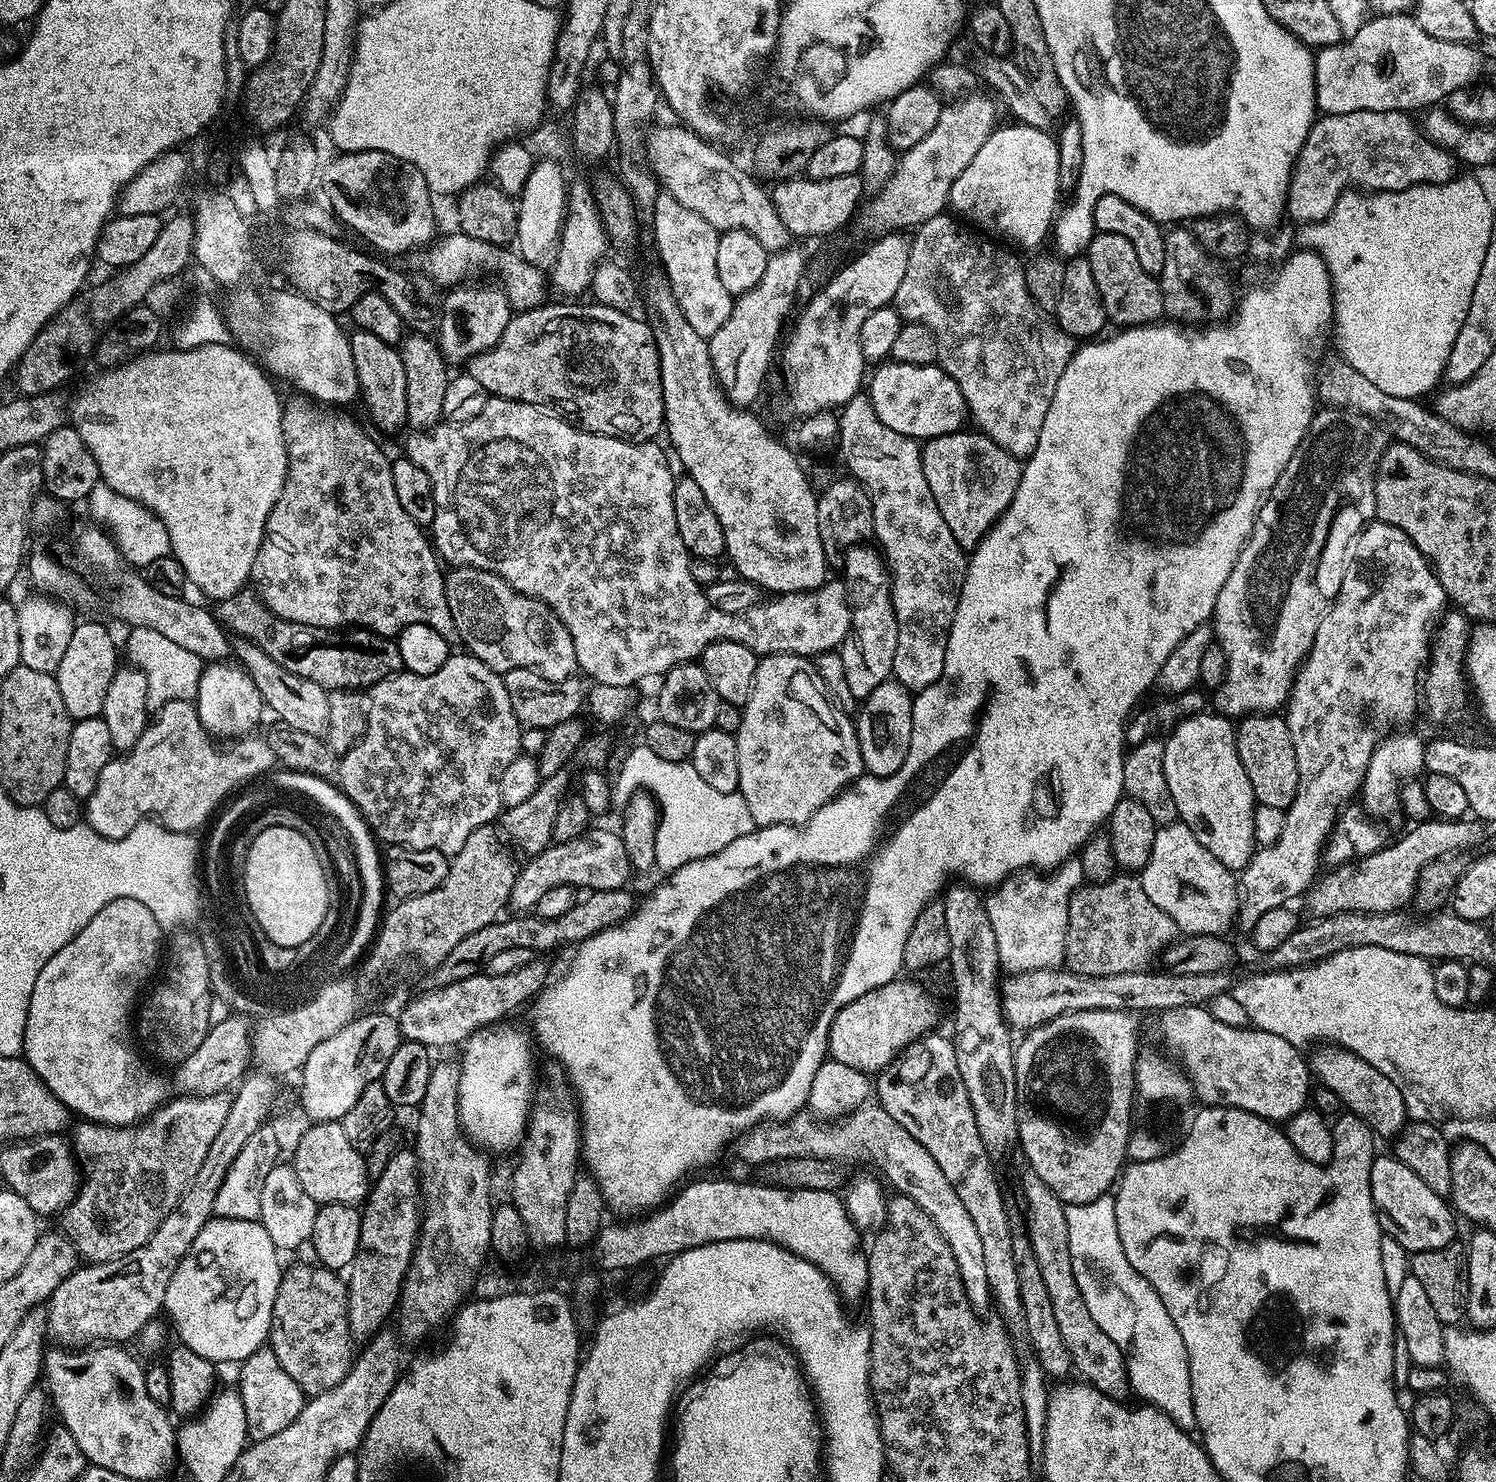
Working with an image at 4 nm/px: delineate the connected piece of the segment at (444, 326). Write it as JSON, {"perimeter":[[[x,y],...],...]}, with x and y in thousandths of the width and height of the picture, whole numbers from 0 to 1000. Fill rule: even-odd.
{"perimeter":[[[308,191],[303,194],[302,197],[296,200],[295,213],[293,214],[294,227],[293,231],[294,238],[300,246],[309,246],[320,238],[330,234],[333,228],[336,228],[336,223],[342,217],[344,209],[340,202],[336,194],[328,194],[326,192]]]}

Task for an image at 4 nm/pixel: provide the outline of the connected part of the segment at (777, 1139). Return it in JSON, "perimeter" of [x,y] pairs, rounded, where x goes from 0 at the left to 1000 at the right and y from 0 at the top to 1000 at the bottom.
{"perimeter":[[[581,744],[577,748],[569,750],[568,753],[563,753],[557,755],[555,757],[551,754],[546,754],[543,752],[537,752],[533,752],[521,757],[511,757],[500,762],[491,770],[491,775],[492,775],[493,781],[497,785],[515,785],[514,786],[517,784],[530,783],[531,781],[544,781],[545,783],[554,784],[578,783],[580,785],[586,785],[591,790],[592,794],[590,794],[590,796],[594,800],[596,798],[601,806],[608,808],[623,823],[626,828],[626,833],[628,834],[635,841],[635,843],[638,846],[639,856],[643,862],[644,872],[647,874],[647,879],[650,881],[650,886],[656,887],[655,885],[662,883],[663,870],[661,869],[659,865],[659,854],[654,830],[651,827],[651,824],[648,823],[648,819],[646,819],[646,814],[643,814],[640,806],[638,806],[638,800],[635,800],[635,798],[632,798],[632,792],[630,792],[627,784],[624,784],[624,781],[622,781],[622,779],[619,779],[617,773],[611,768],[608,768],[608,765],[606,765],[606,762],[603,760],[600,760],[600,757],[598,757],[598,754],[595,754],[595,752],[592,752],[592,749],[586,744]]]}

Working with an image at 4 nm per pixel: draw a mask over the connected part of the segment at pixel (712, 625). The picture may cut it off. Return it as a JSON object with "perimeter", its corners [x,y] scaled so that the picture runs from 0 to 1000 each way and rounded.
{"perimeter":[[[328,269],[322,279],[311,285],[305,286],[295,285],[289,289],[275,290],[273,292],[270,297],[269,307],[274,312],[277,312],[277,314],[282,314],[282,317],[287,320],[287,325],[290,328],[291,349],[287,357],[287,364],[293,377],[297,379],[300,378],[300,381],[302,382],[322,383],[326,386],[332,386],[349,401],[356,402],[358,405],[367,408],[378,422],[378,425],[381,425],[381,430],[384,430],[385,450],[388,454],[391,453],[390,455],[394,460],[405,463],[422,464],[432,456],[441,457],[451,448],[465,446],[471,441],[472,436],[483,432],[498,435],[501,439],[505,441],[506,443],[531,441],[546,444],[551,440],[561,438],[570,426],[570,406],[566,399],[565,392],[561,390],[551,391],[551,394],[543,399],[525,399],[518,404],[513,404],[511,408],[506,406],[501,409],[497,414],[486,414],[477,410],[473,406],[471,397],[467,393],[464,393],[461,387],[461,379],[463,376],[456,366],[456,360],[453,360],[453,350],[451,350],[449,334],[452,324],[451,321],[449,321],[449,314],[447,314],[446,306],[439,300],[439,298],[426,298],[416,297],[413,294],[403,294],[399,291],[392,291],[380,285],[376,280],[370,279],[358,273],[334,269]]]}

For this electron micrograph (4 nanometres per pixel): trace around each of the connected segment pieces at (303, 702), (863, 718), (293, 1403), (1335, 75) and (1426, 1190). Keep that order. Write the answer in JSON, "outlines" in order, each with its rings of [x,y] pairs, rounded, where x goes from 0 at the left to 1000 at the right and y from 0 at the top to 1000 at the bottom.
{"outlines":[[[[166,432],[157,433],[156,443],[163,453],[167,455],[170,463],[172,463],[172,468],[175,468],[177,478],[180,481],[182,480],[186,488],[194,490],[197,493],[202,493],[202,495],[216,497],[219,495],[221,487],[219,464],[213,463],[213,460],[207,460],[207,457],[199,457],[199,455],[194,455],[189,449],[186,449],[186,447],[180,444],[180,441],[178,441]]],[[[594,457],[590,459],[584,468],[582,468],[574,476],[571,488],[580,523],[597,524],[606,514],[610,492],[610,470],[610,468],[606,463],[603,463],[598,457]]],[[[181,908],[172,910],[167,916],[164,916],[160,921],[160,935],[159,939],[162,943],[162,949],[164,951],[164,965],[166,972],[181,970],[183,968],[191,965],[197,957],[203,951],[205,947],[203,937],[189,924],[189,919],[183,914]]],[[[920,9],[916,12],[912,13],[910,20],[908,20],[908,23],[896,26],[895,28],[888,29],[887,31],[883,32],[882,36],[878,38],[878,60],[879,60],[879,72],[884,78],[891,78],[892,77],[902,77],[908,74],[918,74],[919,76],[941,76],[943,76],[944,73],[949,73],[949,74],[955,74],[957,72],[962,71],[963,69],[967,68],[969,63],[975,59],[981,59],[985,56],[984,53],[989,47],[989,38],[984,33],[985,30],[981,28],[974,28],[973,27],[965,27],[964,26],[956,26],[956,23],[953,23],[953,20],[951,20],[951,18],[948,18],[948,15],[941,9]]],[[[920,779],[916,787],[916,802],[923,829],[942,846],[961,843],[974,836],[974,821],[969,810],[959,806],[959,803],[956,803],[956,800],[953,800],[953,798],[951,798],[951,795],[948,795],[948,792],[945,792],[945,789],[943,789],[943,787],[938,785],[932,779]]]]}

